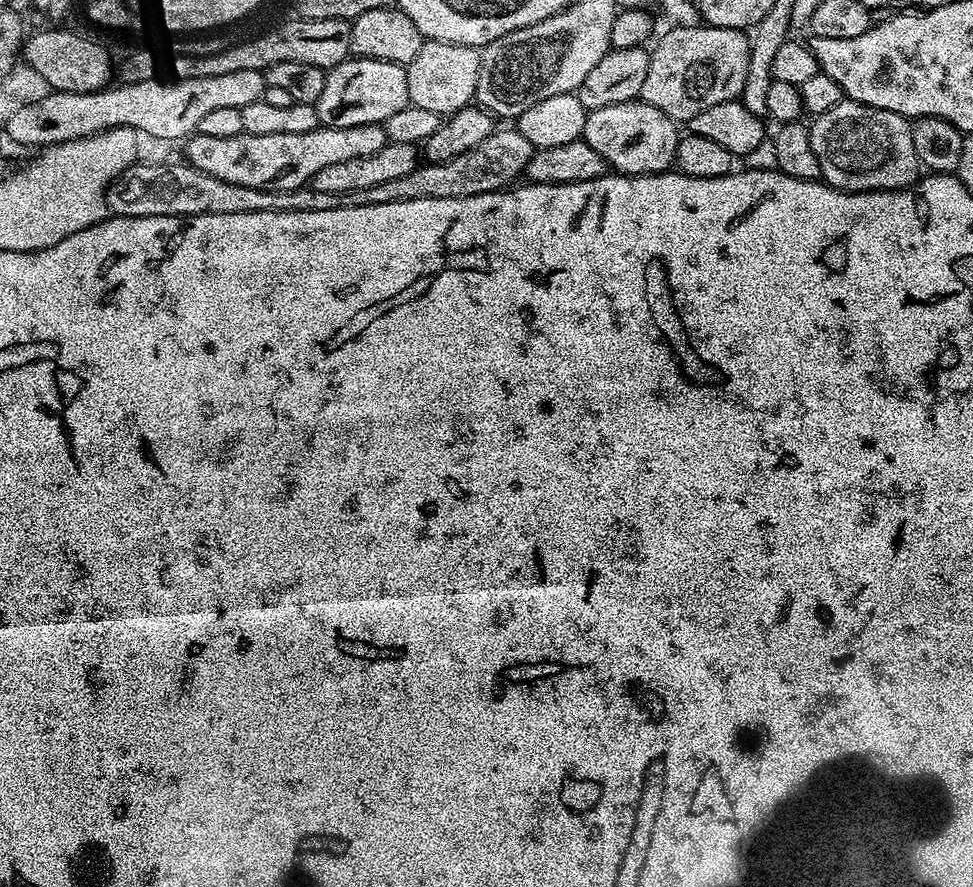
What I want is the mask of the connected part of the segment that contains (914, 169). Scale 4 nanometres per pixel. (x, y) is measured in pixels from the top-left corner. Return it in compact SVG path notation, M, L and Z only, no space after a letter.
M847 98L840 100L834 110L815 117L811 121L808 133L810 146L818 157L818 166L823 183L843 192L883 192L889 188L910 188L916 183L922 172L918 154L914 154L914 138L909 117L894 114L874 106L859 104Z

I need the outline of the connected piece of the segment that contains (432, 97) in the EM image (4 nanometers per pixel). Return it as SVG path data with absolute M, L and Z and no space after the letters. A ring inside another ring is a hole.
M425 40L422 50L418 50L418 54L414 54L414 58L406 65L409 104L430 110L442 118L469 107L476 98L480 54L479 48L441 40Z

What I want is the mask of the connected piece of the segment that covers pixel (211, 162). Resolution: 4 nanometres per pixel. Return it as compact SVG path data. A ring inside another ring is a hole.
M367 124L366 126L346 126L345 128L325 128L323 126L308 130L306 134L254 134L239 132L232 138L210 138L199 134L187 141L187 163L194 165L206 174L214 174L214 178L222 178L222 182L234 182L234 186L250 186L253 190L294 190L303 188L318 174L318 170L326 170L326 166L334 166L338 162L350 162L350 158L366 158L370 154L378 154L389 143L383 124Z

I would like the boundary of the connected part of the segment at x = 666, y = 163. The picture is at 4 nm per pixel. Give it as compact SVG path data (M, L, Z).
M639 98L618 102L614 106L602 106L591 109L585 118L585 128L582 139L598 154L613 173L622 176L645 176L669 171L676 162L676 147L681 138L681 133L676 132L677 121L671 120L662 110L650 106L645 100Z

